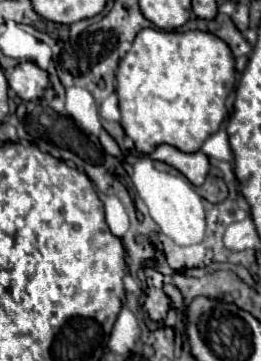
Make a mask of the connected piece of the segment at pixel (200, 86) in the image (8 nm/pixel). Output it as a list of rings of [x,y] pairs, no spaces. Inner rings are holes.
[[[143,28],[117,68],[115,92],[119,98],[121,126],[141,154],[151,154],[161,144],[175,146],[181,152],[197,152],[207,136],[215,134],[223,122],[223,84],[227,102],[227,96],[235,88],[235,58],[221,38],[201,30],[165,32]]]

